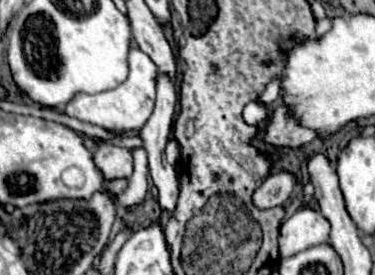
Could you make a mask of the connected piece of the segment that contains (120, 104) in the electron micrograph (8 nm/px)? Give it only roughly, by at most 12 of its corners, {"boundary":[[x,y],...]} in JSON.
{"boundary":[[130,49],[128,79],[76,93],[64,113],[108,131],[142,129],[154,109],[156,65]]}

